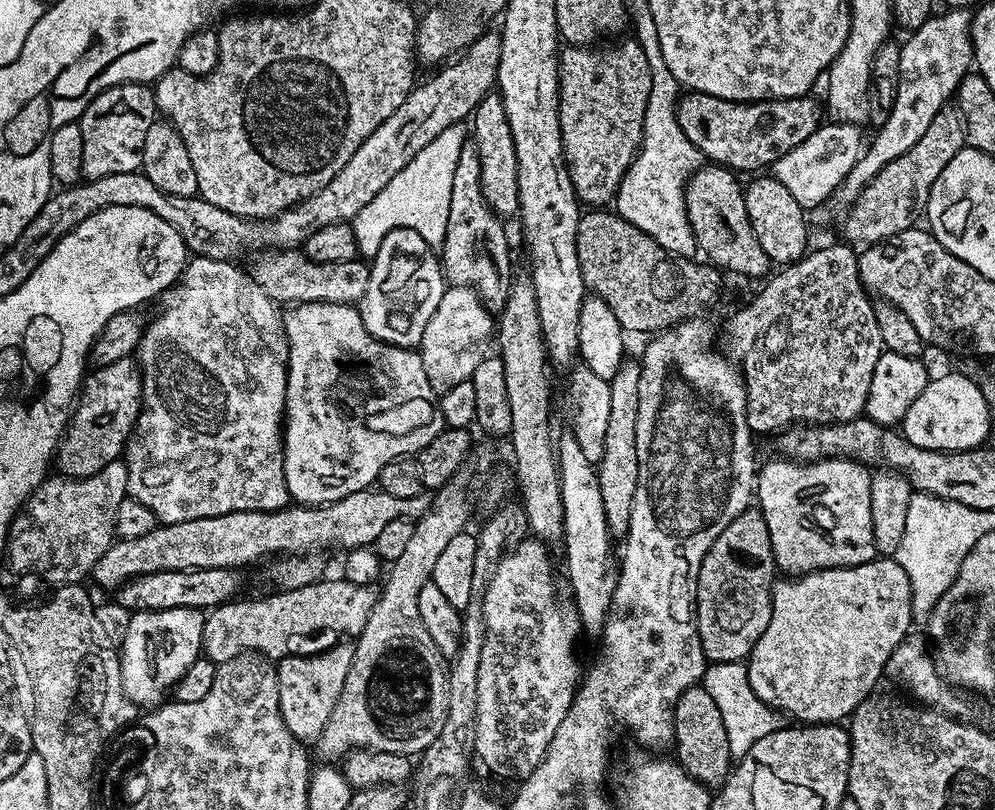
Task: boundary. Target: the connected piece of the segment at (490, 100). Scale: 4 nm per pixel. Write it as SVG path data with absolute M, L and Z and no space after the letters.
M493 90L478 102L471 117L470 140L475 145L481 166L481 188L490 210L501 218L515 217L520 211L518 198L518 158L514 150L514 134L510 134L510 118L506 118L506 106L499 91Z

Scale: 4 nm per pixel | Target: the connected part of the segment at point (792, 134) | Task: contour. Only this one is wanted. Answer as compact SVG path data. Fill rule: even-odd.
M688 90L676 101L678 126L682 126L682 134L686 134L686 138L690 138L693 146L700 151L701 157L722 168L731 168L737 174L745 174L744 172L756 174L761 170L771 169L772 165L778 162L778 158L782 158L782 154L790 154L790 150L794 150L794 146L798 146L798 142L806 142L806 138L810 138L810 134L814 134L814 130L819 128L822 123L820 112L822 116L821 101L811 95L795 96L785 100L745 102Z

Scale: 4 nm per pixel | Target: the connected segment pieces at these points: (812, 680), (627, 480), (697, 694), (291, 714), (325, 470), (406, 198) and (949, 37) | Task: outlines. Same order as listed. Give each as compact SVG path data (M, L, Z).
M877 558L859 564L853 568L823 568L817 572L805 572L802 576L795 578L780 578L772 585L772 613L770 614L770 626L758 638L751 656L746 661L750 686L762 702L766 702L777 712L784 714L789 712L793 716L793 721L804 724L831 724L843 721L851 717L856 707L868 696L873 695L875 686L884 676L884 663L894 654L894 650L903 642L904 637L909 635L911 624L914 624L912 615L912 595L910 594L910 578L906 578L906 570L895 558Z
M625 359L614 378L608 381L610 386L610 418L606 429L606 450L596 468L598 490L602 490L602 510L606 516L606 526L613 537L620 538L628 532L630 510L634 506L634 490L638 482L638 378L640 360Z
M702 686L686 690L686 694L678 698L678 706L674 710L672 735L674 749L676 748L675 759L698 783L719 786L727 780L729 772L734 767L734 758L730 754L730 738L726 738L726 726L722 723L718 705Z
M336 644L325 652L316 652L313 656L293 654L285 656L276 664L278 678L278 706L282 710L282 718L301 742L315 742L320 739L326 722L332 717L334 706L342 694L342 686L346 682L346 674L350 674L353 645Z
M334 303L297 304L289 307L283 313L283 317L284 332L288 335L288 381L286 382L286 402L284 403L286 423L282 428L284 481L288 487L289 497L297 505L333 504L346 498L346 494L371 489L379 481L380 471L382 466L386 466L386 462L394 462L409 454L418 454L423 448L430 446L430 442L434 442L434 438L438 438L438 434L444 431L446 425L440 413L440 405L430 386L430 378L426 378L426 366L422 366L419 351L411 348L399 348L374 338L362 322L359 307Z
M460 124L442 130L382 190L352 221L356 251L361 257L371 258L378 254L382 238L395 228L409 228L422 236L433 250L439 249L446 238L446 218L450 218L450 190L453 185L455 163L466 145L466 132Z
M954 8L933 15L922 26L918 26L909 36L908 41L900 44L898 62L898 90L890 118L882 127L875 129L870 143L858 158L854 170L840 183L835 199L853 202L861 191L894 158L902 158L922 134L930 127L934 114L942 110L955 97L956 88L962 78L968 75L974 64L972 54L972 12L967 8Z

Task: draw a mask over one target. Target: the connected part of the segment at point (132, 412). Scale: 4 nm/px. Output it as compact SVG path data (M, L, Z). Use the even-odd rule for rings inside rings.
M135 359L93 367L84 377L82 391L72 409L67 428L56 449L55 463L63 475L79 478L98 474L110 462L121 459L140 413L142 382Z

